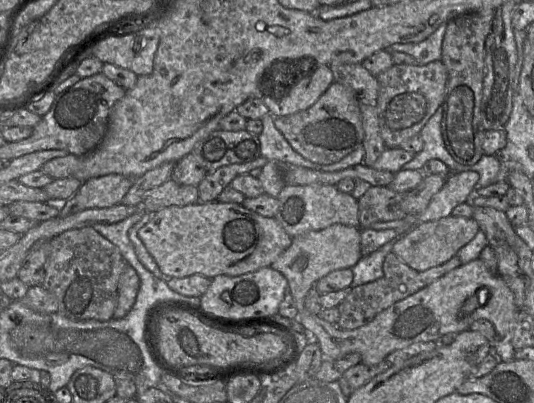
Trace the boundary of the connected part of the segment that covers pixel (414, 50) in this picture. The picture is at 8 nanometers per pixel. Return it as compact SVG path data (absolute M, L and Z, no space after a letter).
M442 23L425 40L417 43L395 43L391 49L412 56L418 65L440 61L442 57L442 42L447 28L447 23Z

